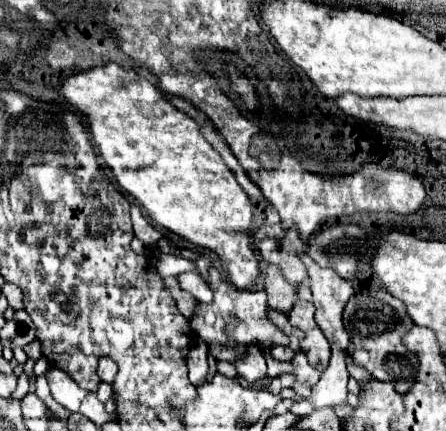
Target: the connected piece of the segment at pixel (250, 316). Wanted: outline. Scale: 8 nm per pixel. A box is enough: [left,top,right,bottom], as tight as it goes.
[190,268,288,344]

